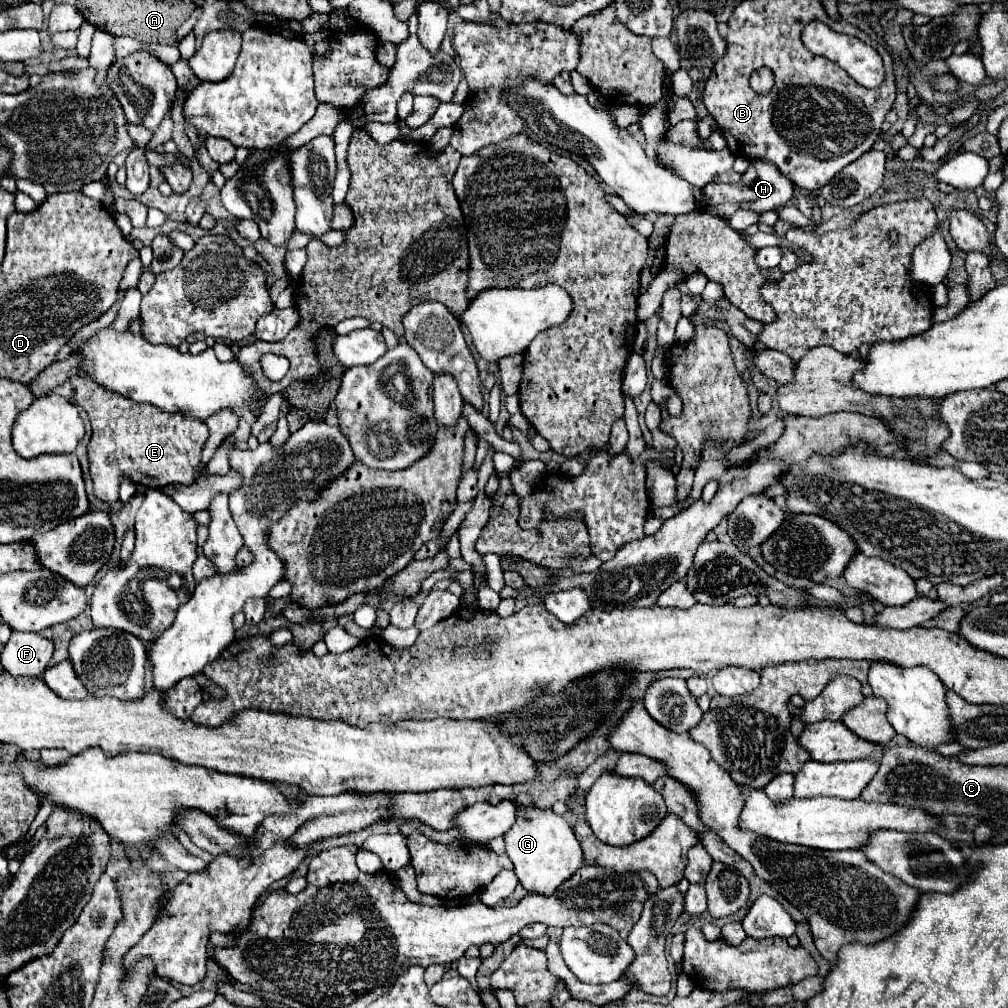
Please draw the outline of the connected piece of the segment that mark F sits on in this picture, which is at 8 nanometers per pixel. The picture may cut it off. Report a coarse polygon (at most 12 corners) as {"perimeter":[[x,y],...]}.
{"perimeter":[[13,632],[1,662],[13,676],[47,670],[53,642]]}

